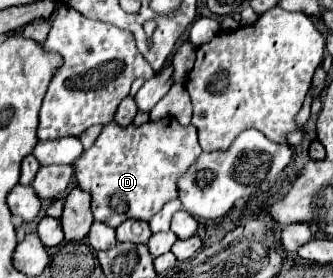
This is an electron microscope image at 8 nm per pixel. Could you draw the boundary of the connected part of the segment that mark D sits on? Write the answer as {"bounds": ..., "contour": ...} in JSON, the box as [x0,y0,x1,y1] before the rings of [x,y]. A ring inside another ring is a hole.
{"bounds":[75,117,203,227],"contour":[[[173,117],[147,121],[141,127],[119,127],[115,123],[109,123],[103,127],[95,145],[91,149],[85,149],[81,159],[75,161],[77,185],[91,193],[91,211],[97,221],[109,223],[111,227],[119,227],[127,219],[149,221],[169,199],[177,197],[177,179],[185,175],[185,171],[197,161],[201,153],[203,151],[197,141],[197,127],[181,125]]]}

